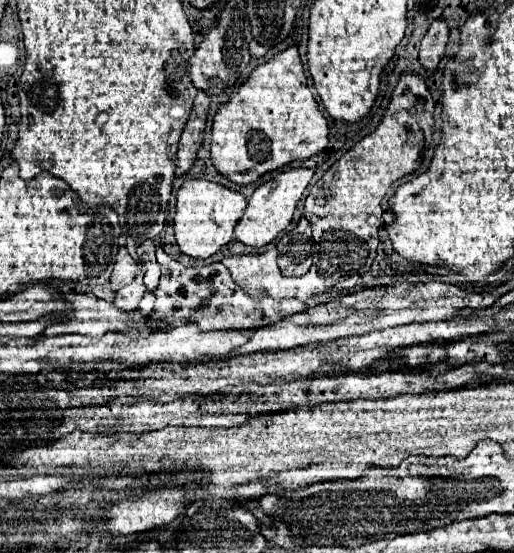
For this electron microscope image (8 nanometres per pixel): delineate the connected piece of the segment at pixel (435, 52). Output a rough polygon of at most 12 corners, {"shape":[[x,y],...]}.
{"shape":[[442,17],[430,23],[420,45],[424,69],[436,69],[448,41]]}

